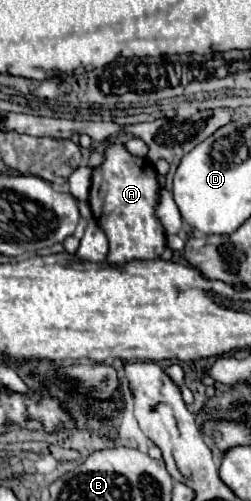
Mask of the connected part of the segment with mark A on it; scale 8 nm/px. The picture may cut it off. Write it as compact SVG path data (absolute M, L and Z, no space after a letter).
M122 143L108 145L104 151L104 157L106 157L104 163L100 167L96 167L92 173L92 187L90 187L88 201L90 201L90 209L92 209L96 223L100 225L100 229L108 237L110 249L106 255L106 263L122 265L122 263L130 263L130 261L158 259L162 255L162 251L166 249L166 235L164 235L162 225L154 217L154 205L158 203L158 191L160 191L154 165L148 159L142 159L142 157L128 153Z

